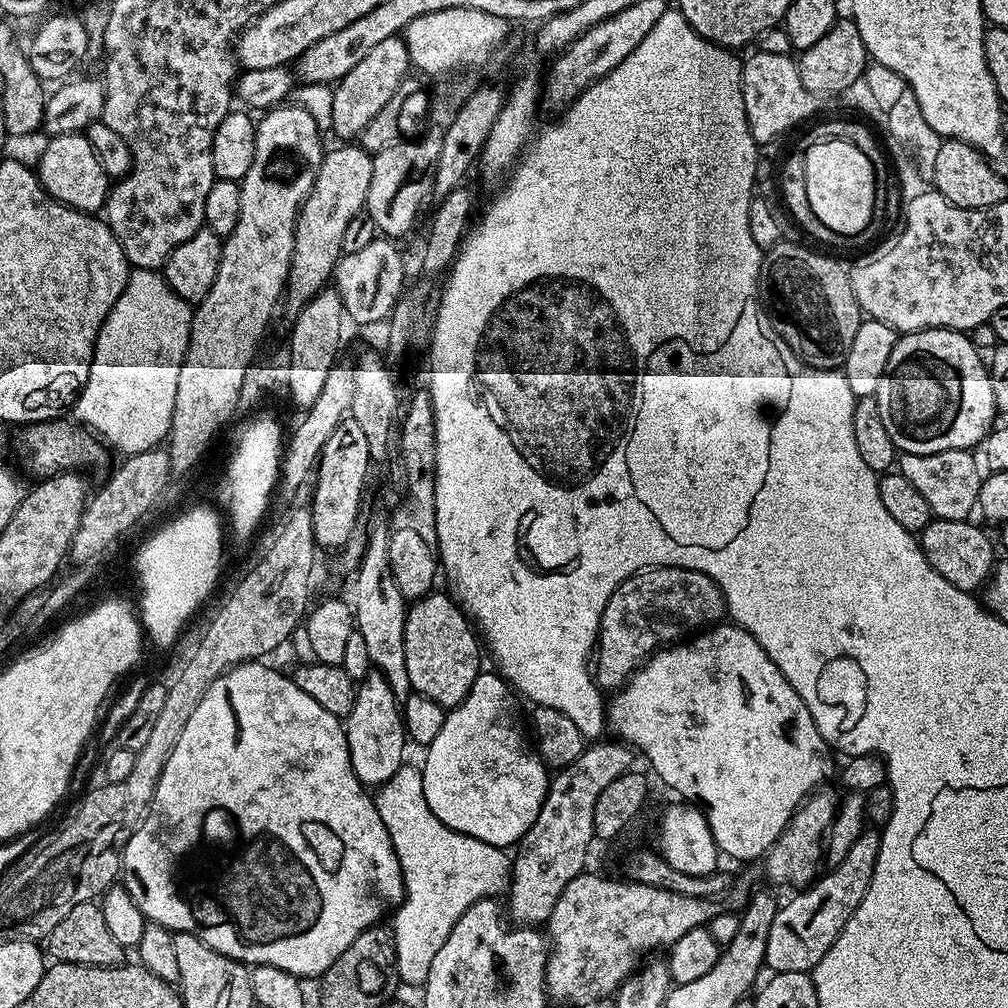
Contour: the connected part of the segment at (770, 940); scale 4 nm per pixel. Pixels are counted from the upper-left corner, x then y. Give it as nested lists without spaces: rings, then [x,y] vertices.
[[[865,827],[864,832],[854,838],[854,846],[850,846],[846,858],[831,865],[829,876],[821,875],[807,888],[797,891],[793,900],[784,900],[779,905],[770,925],[770,936],[766,938],[764,958],[765,965],[772,967],[773,973],[811,973],[818,962],[822,962],[826,950],[834,946],[838,934],[842,934],[846,922],[850,922],[854,910],[858,910],[862,898],[866,898],[866,890],[870,890],[881,839],[881,833],[875,827]]]

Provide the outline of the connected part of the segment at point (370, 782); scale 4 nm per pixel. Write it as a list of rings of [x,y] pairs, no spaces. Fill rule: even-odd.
[[[373,670],[359,681],[354,698],[354,710],[350,710],[343,725],[350,750],[350,766],[354,766],[354,774],[360,783],[376,790],[381,784],[394,778],[394,774],[405,763],[406,733],[398,697],[394,690],[390,690],[390,682],[386,682],[382,673]]]

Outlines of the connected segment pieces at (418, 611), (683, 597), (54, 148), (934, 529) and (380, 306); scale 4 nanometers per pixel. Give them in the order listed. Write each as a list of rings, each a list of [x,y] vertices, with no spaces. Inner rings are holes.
[[[433,590],[407,605],[404,645],[406,678],[410,678],[412,691],[438,702],[438,706],[445,710],[458,706],[462,698],[466,698],[474,678],[482,670],[482,644],[469,617],[451,595],[443,596],[439,590]]]
[[[645,568],[626,578],[614,590],[610,602],[600,615],[600,632],[596,635],[594,649],[594,679],[601,689],[619,690],[628,677],[652,655],[653,652],[683,641],[689,634],[699,633],[725,619],[724,595],[718,585],[706,574],[685,568]]]
[[[80,132],[62,133],[48,140],[49,144],[40,152],[38,175],[40,185],[67,208],[76,208],[80,212],[96,214],[103,209],[108,200],[110,177],[102,170],[100,156],[90,146],[87,135]]]
[[[933,518],[919,532],[918,539],[926,562],[930,562],[930,566],[934,566],[934,570],[938,570],[938,574],[942,574],[946,582],[958,586],[958,590],[963,592],[975,593],[987,585],[998,555],[996,556],[997,549],[994,547],[993,537],[991,540],[978,525],[972,523],[971,519],[937,520]]]
[[[377,238],[363,250],[355,254],[344,252],[336,264],[334,287],[342,298],[344,315],[349,321],[357,320],[360,324],[376,324],[387,321],[394,306],[405,291],[404,260],[388,238]]]

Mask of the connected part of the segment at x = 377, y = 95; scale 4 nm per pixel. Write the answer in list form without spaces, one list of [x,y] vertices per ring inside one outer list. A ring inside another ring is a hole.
[[[391,36],[378,42],[378,46],[374,46],[374,50],[370,50],[370,54],[366,54],[366,58],[362,58],[362,62],[358,62],[358,66],[354,66],[354,70],[350,70],[350,74],[342,77],[332,88],[334,108],[331,131],[340,135],[341,141],[355,141],[360,132],[370,126],[370,118],[374,118],[374,114],[378,114],[378,110],[382,110],[382,106],[386,106],[386,102],[401,91],[400,83],[408,70],[407,46],[400,36]]]

